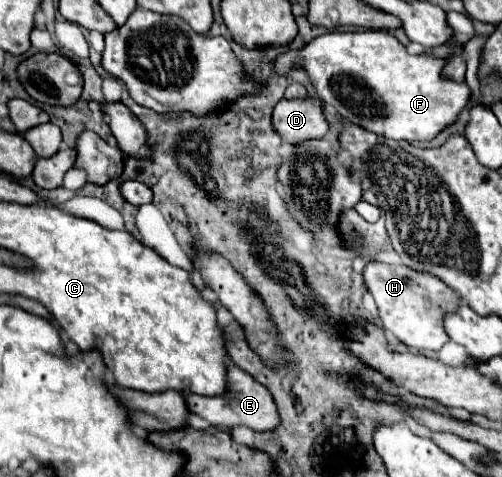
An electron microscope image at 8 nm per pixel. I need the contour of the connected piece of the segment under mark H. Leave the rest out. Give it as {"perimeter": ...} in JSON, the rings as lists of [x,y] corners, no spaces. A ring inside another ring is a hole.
{"perimeter":[[[369,262],[363,270],[363,280],[375,298],[383,330],[397,336],[403,344],[421,350],[439,350],[449,340],[443,330],[443,316],[455,310],[461,300],[439,278],[405,266]]]}

